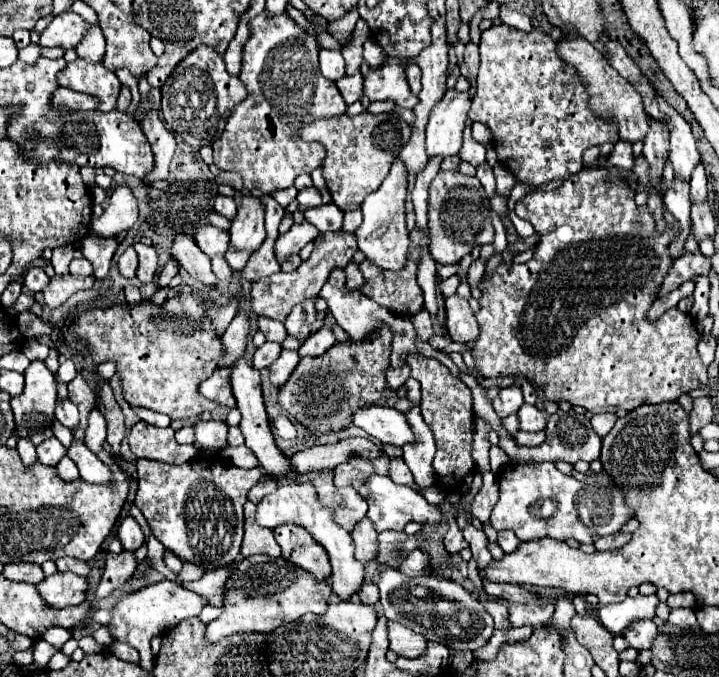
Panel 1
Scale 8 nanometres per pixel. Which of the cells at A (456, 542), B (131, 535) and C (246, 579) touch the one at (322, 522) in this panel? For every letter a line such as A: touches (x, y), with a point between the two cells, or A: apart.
A: apart
B: apart
C: touches (331, 587)

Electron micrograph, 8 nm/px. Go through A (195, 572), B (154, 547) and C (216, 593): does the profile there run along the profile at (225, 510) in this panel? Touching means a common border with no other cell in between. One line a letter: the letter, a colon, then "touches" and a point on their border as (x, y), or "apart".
A: touches (196, 564)
B: touches (159, 540)
C: touches (222, 566)

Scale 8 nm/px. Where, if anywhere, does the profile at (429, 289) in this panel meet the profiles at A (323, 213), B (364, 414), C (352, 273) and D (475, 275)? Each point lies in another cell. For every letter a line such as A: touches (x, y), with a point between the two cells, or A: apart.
A: apart
B: apart
C: apart
D: apart

